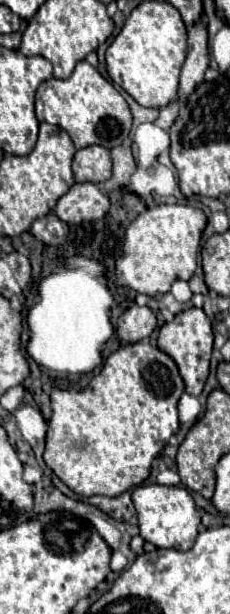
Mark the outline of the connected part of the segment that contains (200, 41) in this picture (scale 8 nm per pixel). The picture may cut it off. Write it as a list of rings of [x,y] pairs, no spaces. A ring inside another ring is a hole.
[[[195,24],[189,28],[189,52],[181,68],[179,80],[179,98],[187,102],[189,94],[203,82],[203,74],[209,66],[209,48],[207,48],[207,28],[205,24]]]

